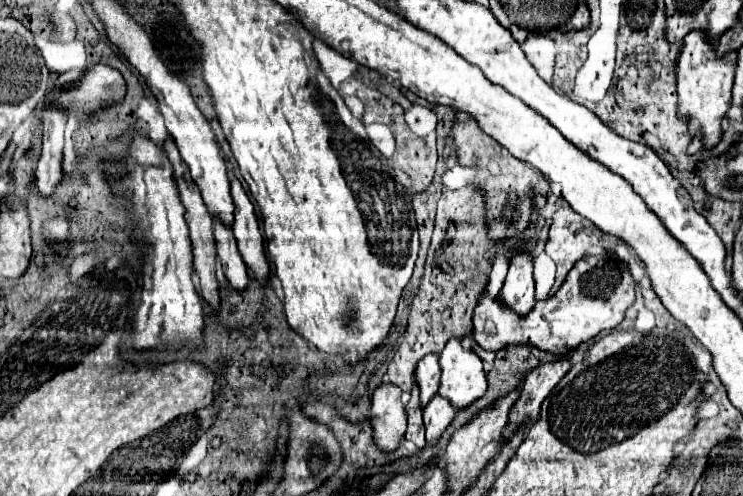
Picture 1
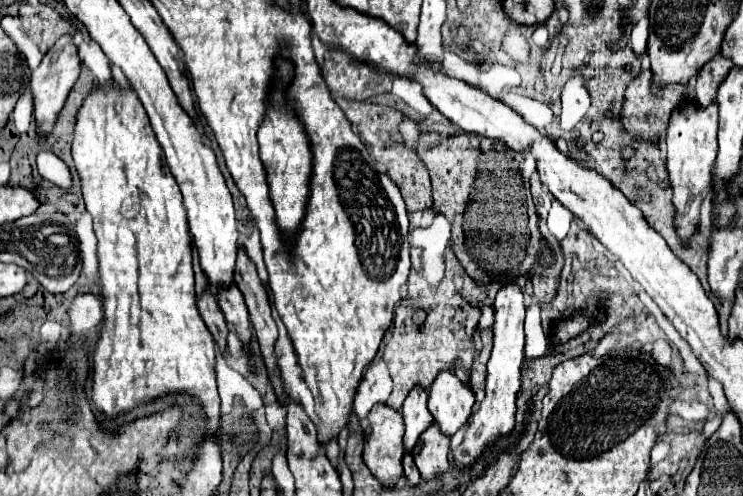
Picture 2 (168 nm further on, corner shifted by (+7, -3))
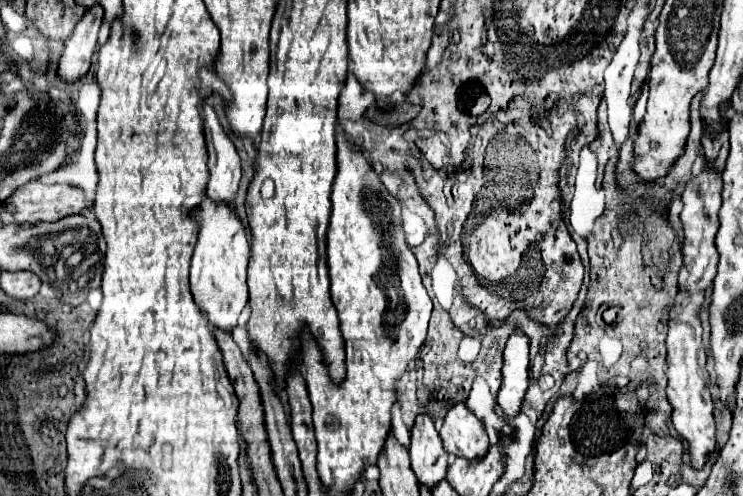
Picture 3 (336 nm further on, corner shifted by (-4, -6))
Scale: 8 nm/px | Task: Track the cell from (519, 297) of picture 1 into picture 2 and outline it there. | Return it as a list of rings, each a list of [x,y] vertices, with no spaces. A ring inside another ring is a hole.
[[[508,281],[500,287],[494,311],[494,349],[488,361],[488,377],[486,377],[486,397],[474,415],[474,421],[458,449],[452,449],[454,463],[458,467],[472,465],[482,451],[492,445],[500,435],[508,435],[514,429],[514,413],[516,413],[516,393],[520,389],[520,367],[524,361],[524,295],[518,283]]]

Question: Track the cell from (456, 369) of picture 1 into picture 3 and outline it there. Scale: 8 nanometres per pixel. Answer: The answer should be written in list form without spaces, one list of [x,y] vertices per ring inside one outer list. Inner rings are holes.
[[[463,402],[447,412],[439,434],[447,454],[467,458],[469,462],[487,454],[489,440],[483,422],[473,412],[469,412]]]

